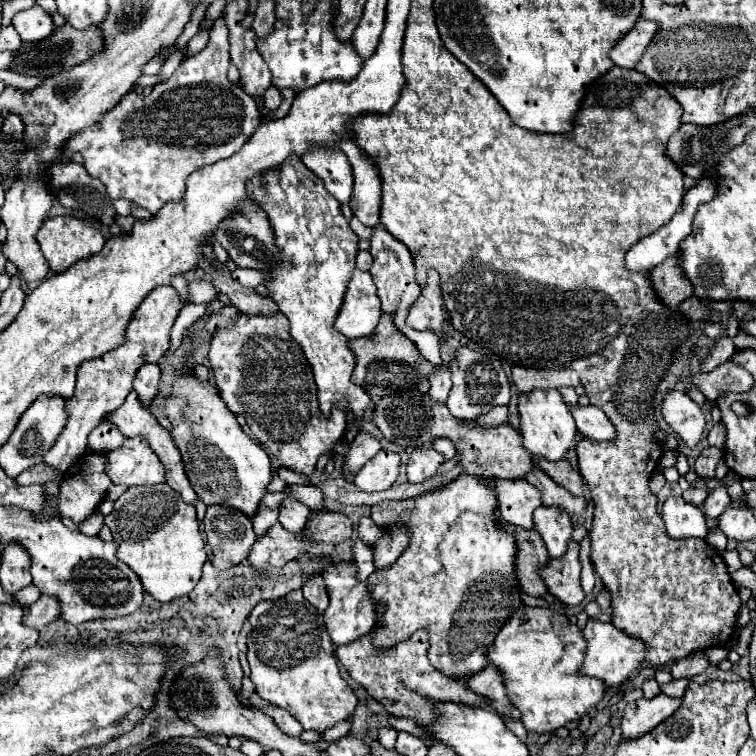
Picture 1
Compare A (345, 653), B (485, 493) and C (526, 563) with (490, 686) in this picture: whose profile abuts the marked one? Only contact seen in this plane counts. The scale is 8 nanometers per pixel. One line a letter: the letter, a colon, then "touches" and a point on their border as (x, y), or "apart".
A: touches (476, 693)
B: touches (477, 671)
C: apart

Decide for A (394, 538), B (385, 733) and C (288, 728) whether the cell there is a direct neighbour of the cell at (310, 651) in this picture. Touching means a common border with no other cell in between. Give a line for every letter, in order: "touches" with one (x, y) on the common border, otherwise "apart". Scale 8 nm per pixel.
A: apart
B: apart
C: touches (280, 707)

